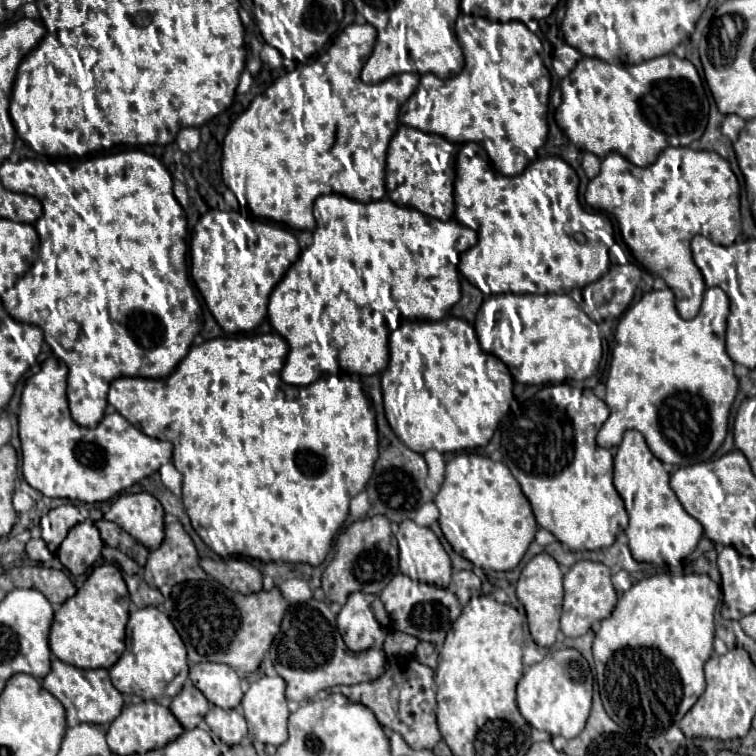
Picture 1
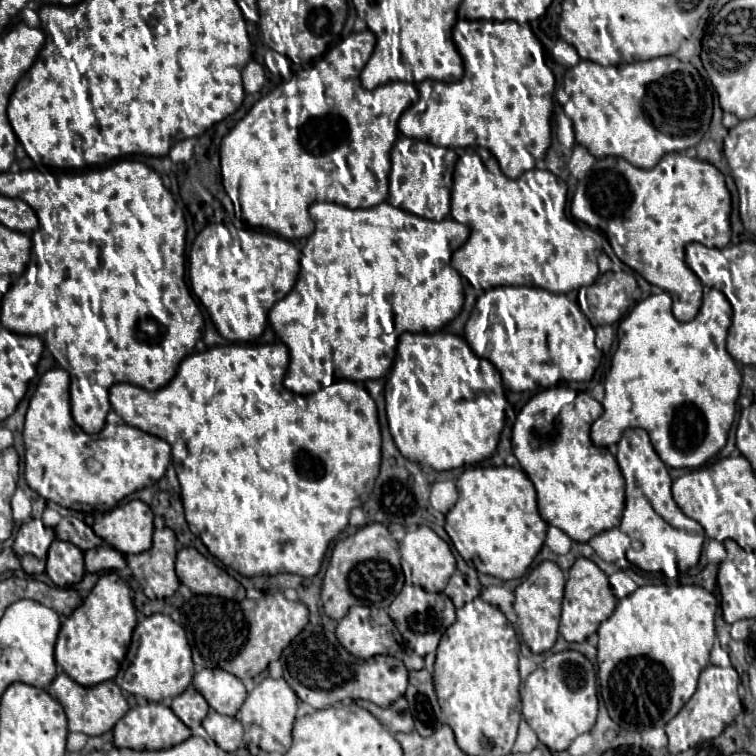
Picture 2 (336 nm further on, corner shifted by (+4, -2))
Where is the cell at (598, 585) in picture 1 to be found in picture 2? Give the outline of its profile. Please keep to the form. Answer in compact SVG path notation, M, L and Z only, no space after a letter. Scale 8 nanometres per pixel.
M577 559L569 571L569 579L565 585L565 599L563 599L563 613L559 633L567 641L585 641L593 635L603 619L607 619L615 611L615 595L611 591L607 575L591 561L591 559Z

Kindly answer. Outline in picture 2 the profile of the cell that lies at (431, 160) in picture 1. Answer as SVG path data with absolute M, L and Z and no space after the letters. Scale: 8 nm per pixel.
M399 137L391 151L391 173L389 173L389 203L425 219L441 221L449 215L451 201L451 175L457 162L452 149L435 147L427 141Z

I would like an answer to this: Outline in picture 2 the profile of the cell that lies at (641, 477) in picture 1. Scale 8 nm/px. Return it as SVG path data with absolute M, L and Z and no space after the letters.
M627 429L617 445L617 463L627 483L625 508L619 529L641 543L641 549L627 551L627 559L641 571L661 571L669 579L675 579L677 573L685 573L697 565L705 541L705 531L699 523L685 517L673 501L669 471L655 453L645 429Z

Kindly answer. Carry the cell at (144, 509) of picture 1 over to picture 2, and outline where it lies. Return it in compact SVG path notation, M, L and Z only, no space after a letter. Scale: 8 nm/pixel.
M139 499L117 505L93 525L97 537L119 553L143 553L151 547L153 511Z

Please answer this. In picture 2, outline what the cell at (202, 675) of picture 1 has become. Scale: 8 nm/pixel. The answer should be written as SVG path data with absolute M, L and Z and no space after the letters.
M203 669L195 673L193 687L221 715L235 715L243 705L247 691L241 679L223 669Z

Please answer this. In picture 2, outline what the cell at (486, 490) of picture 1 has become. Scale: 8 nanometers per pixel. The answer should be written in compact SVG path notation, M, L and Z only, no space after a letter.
M480 465L467 467L457 481L459 501L447 513L445 530L459 555L471 563L479 573L493 575L497 579L519 579L531 567L535 555L541 551L547 535L547 523L537 511L537 495L531 479L523 469L510 466Z

